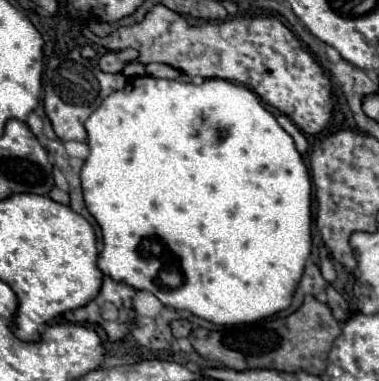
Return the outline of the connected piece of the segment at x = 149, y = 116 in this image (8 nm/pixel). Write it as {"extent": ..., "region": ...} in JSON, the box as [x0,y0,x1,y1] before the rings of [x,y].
{"extent":[81,76,311,326],"region":[[[139,76],[131,78],[123,90],[109,94],[103,104],[87,118],[85,128],[89,158],[81,170],[81,186],[85,206],[103,232],[103,250],[99,254],[97,266],[105,276],[111,276],[119,284],[129,284],[133,290],[147,290],[165,306],[189,310],[191,314],[219,326],[257,322],[285,310],[291,304],[291,296],[311,254],[311,180],[307,166],[295,150],[293,138],[277,124],[275,116],[263,108],[259,98],[249,88],[219,78],[211,78],[195,86],[177,80]]]}

